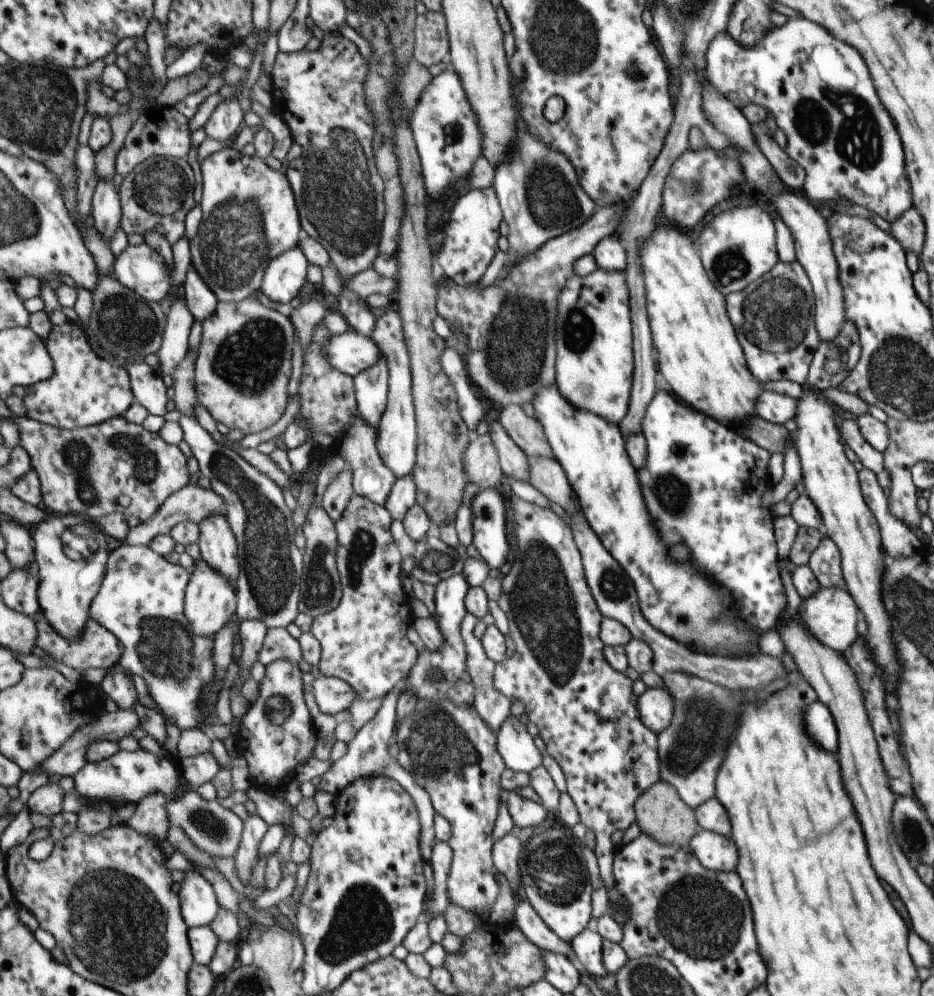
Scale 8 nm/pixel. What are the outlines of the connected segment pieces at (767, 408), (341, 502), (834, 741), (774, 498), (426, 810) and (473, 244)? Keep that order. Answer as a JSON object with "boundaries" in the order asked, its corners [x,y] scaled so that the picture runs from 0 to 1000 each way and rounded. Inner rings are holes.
{"boundaries":[[[[818,393],[814,396],[812,419],[838,427],[855,416],[855,402],[846,398]]],[[[370,470],[354,484],[346,500],[346,508],[360,524],[364,520],[368,520],[368,515],[377,497],[377,473]]],[[[872,705],[865,709],[863,717],[863,733],[869,737],[869,741],[882,749],[882,753],[897,753],[897,737],[895,737],[895,727],[889,717],[889,713],[880,705]]],[[[844,448],[839,454],[839,477],[836,483],[828,489],[818,499],[818,508],[824,509],[835,502],[842,502],[842,498],[854,484],[859,484],[859,468],[857,468],[853,452],[851,448]]],[[[436,681],[428,683],[428,685],[413,697],[403,719],[390,727],[390,729],[385,731],[385,734],[381,736],[381,739],[373,746],[373,757],[368,759],[366,763],[359,765],[353,775],[347,777],[342,792],[343,794],[355,797],[358,800],[362,800],[373,791],[373,787],[379,785],[379,783],[383,783],[383,781],[408,778],[409,780],[423,783],[441,799],[441,803],[443,803],[445,815],[448,815],[448,819],[450,819],[450,857],[452,857],[454,863],[460,865],[460,861],[463,861],[463,851],[465,851],[465,847],[467,847],[467,835],[465,833],[465,820],[467,815],[460,805],[460,800],[456,797],[456,793],[454,793],[452,789],[448,789],[445,783],[441,781],[441,777],[435,775],[433,770],[426,767],[425,762],[421,762],[415,755],[415,749],[418,749],[423,735],[425,705],[427,699],[429,699],[435,692],[435,685]]],[[[529,187],[503,190],[500,195],[493,197],[488,207],[484,207],[484,215],[475,224],[475,247],[469,251],[469,265],[473,267],[476,277],[490,287],[510,286],[533,251],[533,227],[537,221],[533,198]]]]}

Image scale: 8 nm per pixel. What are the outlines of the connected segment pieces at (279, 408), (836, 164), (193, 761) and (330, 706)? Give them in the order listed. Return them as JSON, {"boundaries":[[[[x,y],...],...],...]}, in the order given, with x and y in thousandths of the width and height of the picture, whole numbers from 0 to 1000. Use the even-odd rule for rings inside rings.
{"boundaries":[[[[270,297],[259,303],[234,302],[231,315],[221,321],[216,349],[211,363],[211,392],[214,403],[246,432],[259,432],[263,436],[283,434],[298,426],[310,406],[310,382],[315,376],[315,345],[317,331],[309,317],[283,307]]],[[[847,18],[839,26],[827,28],[805,48],[792,46],[779,34],[767,34],[756,52],[756,78],[771,94],[791,109],[804,104],[818,106],[843,139],[840,154],[852,159],[864,174],[862,193],[874,203],[897,203],[899,199],[926,207],[950,223],[961,223],[976,210],[980,196],[968,161],[968,147],[953,114],[934,86],[923,56],[891,35],[880,23]]],[[[219,755],[206,761],[199,760],[192,763],[192,768],[206,792],[214,791],[221,785],[227,786],[238,773],[236,763],[227,755]]],[[[345,677],[336,683],[334,690],[342,711],[348,717],[358,718],[373,713],[380,702],[385,702],[379,691],[362,680],[353,681]]]]}

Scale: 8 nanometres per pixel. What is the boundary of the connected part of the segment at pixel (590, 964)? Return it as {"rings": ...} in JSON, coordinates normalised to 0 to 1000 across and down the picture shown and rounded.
{"rings":[[[636,931],[624,934],[612,945],[616,967],[634,980],[638,980],[638,982],[640,980],[645,982],[645,980],[652,978],[645,966],[645,946],[645,940],[640,938],[639,933]]]}

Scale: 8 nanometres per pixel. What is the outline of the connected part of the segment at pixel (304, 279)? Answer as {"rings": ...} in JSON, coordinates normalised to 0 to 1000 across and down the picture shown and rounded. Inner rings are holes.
{"rings":[[[322,246],[308,251],[287,268],[282,293],[298,305],[318,305],[323,289],[331,283],[332,267]]]}

